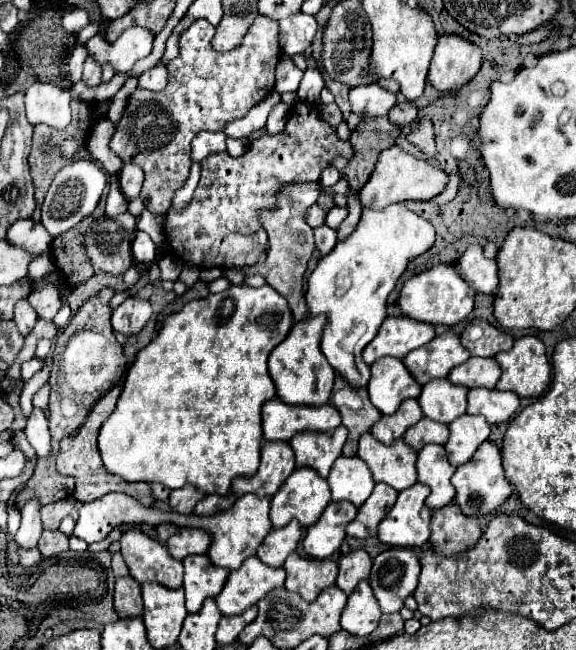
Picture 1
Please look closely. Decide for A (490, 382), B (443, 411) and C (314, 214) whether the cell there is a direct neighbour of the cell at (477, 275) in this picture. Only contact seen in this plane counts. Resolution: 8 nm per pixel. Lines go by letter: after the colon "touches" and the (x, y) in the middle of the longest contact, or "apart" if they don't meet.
A: apart
B: apart
C: apart

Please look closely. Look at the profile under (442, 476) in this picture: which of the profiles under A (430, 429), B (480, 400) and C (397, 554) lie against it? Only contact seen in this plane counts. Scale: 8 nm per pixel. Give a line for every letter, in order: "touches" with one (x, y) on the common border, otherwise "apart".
A: touches (431, 443)
B: apart
C: apart

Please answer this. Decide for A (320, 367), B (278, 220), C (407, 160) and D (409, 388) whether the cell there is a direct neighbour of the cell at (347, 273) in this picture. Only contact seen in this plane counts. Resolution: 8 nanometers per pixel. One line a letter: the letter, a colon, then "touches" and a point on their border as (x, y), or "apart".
A: touches (320, 340)
B: touches (305, 297)
C: touches (383, 208)
D: touches (370, 376)

